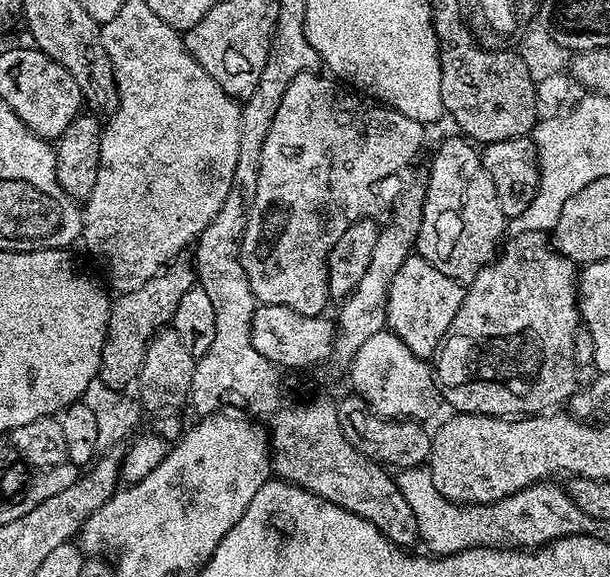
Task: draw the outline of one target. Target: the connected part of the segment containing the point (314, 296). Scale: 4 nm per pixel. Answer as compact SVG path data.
M316 71L299 73L290 83L290 87L286 87L286 91L282 95L282 103L278 103L278 111L274 111L272 126L262 143L258 187L254 191L254 199L251 205L248 206L246 231L240 244L242 271L246 271L246 279L250 279L250 291L256 296L257 302L261 305L290 307L302 315L310 315L311 317L321 316L327 310L324 308L330 305L328 296L328 252L332 250L334 243L338 243L338 239L342 236L342 231L346 231L346 227L350 227L367 214L364 212L368 209L368 196L371 195L372 188L379 181L384 181L387 177L402 172L419 155L420 148L424 145L424 133L426 133L425 126L419 125L417 121L406 115L402 115L397 109L390 109L387 105L373 103L361 96L359 92L337 83L331 76L323 75L324 77L319 77L318 74L319 72Z

